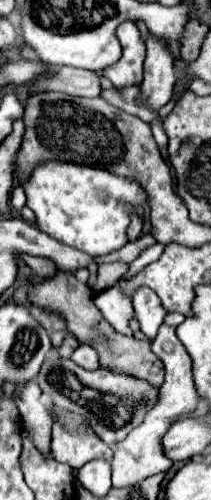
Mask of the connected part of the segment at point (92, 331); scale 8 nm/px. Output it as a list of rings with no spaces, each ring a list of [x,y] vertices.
[[[58,272],[54,278],[46,278],[46,282],[40,282],[32,288],[32,298],[34,304],[46,306],[48,310],[60,312],[62,318],[66,320],[68,330],[82,342],[92,346],[98,356],[100,356],[100,366],[108,366],[108,368],[116,368],[122,370],[126,374],[138,376],[148,380],[154,386],[162,384],[164,378],[164,366],[160,362],[160,358],[156,358],[156,354],[152,354],[152,348],[148,344],[148,340],[136,340],[132,336],[124,336],[120,332],[116,332],[110,324],[106,324],[106,320],[102,318],[100,310],[96,306],[92,306],[92,290],[88,284],[80,282],[72,272]]]

